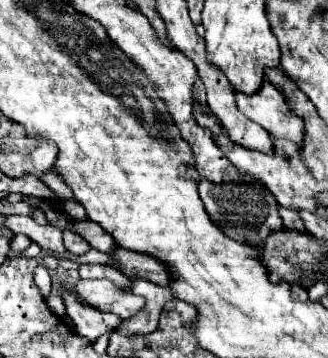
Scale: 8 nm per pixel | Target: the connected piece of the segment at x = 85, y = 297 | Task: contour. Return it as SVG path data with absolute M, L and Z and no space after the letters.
M78 280L74 290L80 302L98 308L100 312L112 312L124 320L144 308L142 296L120 292L110 280Z

